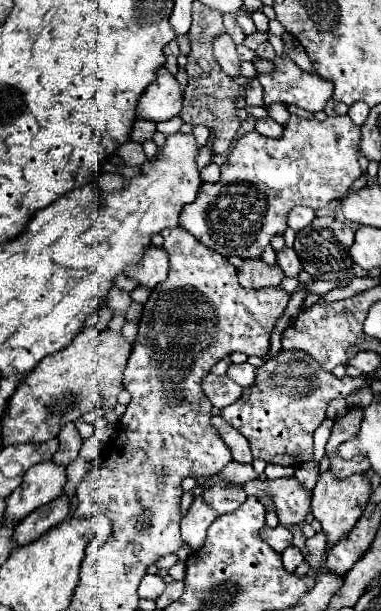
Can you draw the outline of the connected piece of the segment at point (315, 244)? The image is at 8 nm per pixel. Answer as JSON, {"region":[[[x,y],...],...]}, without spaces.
{"region":[[[315,218],[307,228],[303,228],[295,238],[295,252],[303,262],[305,272],[315,276],[317,280],[331,280],[337,282],[345,278],[345,274],[351,270],[353,260],[349,254],[349,248],[353,244],[355,230],[347,224],[343,224],[337,218]]]}

